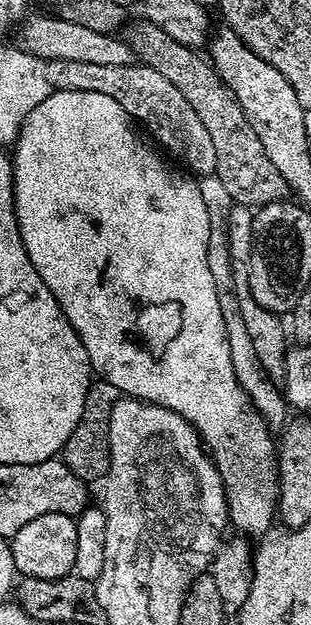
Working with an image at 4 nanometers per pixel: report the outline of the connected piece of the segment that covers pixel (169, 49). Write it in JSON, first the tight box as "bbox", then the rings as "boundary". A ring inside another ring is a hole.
{"bbox":[125,21,290,209],"boundary":[[[148,21],[135,25],[125,35],[125,40],[142,66],[165,76],[183,94],[191,109],[206,126],[214,142],[215,175],[228,191],[232,202],[238,206],[256,209],[267,204],[282,202],[290,194],[289,186],[263,149],[259,135],[252,129],[242,112],[234,93],[221,78],[212,64],[192,47],[183,46],[166,37],[157,26]],[[202,55],[202,57],[200,56]]]}

